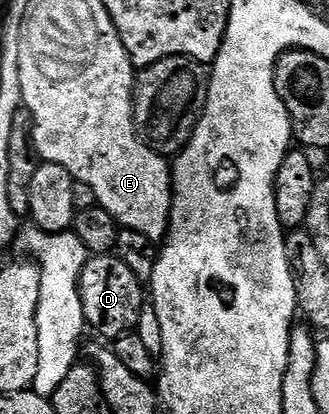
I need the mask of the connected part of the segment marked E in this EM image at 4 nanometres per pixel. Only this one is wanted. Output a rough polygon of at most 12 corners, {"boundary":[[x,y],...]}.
{"boundary":[[112,21],[92,67],[48,81],[34,153],[121,227],[168,236],[172,170],[136,131]]}

